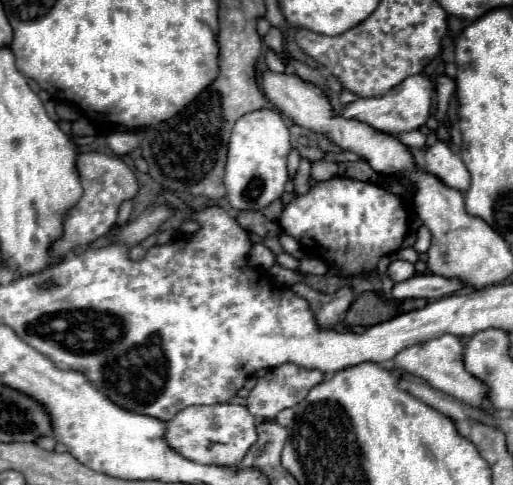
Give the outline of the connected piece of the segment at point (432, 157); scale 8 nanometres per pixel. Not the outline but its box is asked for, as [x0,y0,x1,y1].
[426,140,470,192]

